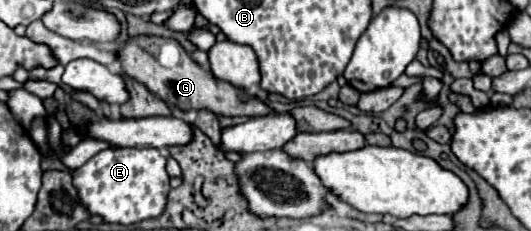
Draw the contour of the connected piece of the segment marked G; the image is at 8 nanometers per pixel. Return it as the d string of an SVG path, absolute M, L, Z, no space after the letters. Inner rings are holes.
M139 36L139 38L131 38L127 42L127 46L119 52L119 62L123 64L123 70L127 76L135 78L137 82L145 84L153 94L161 96L169 106L179 108L179 110L209 110L217 116L247 116L247 118L255 118L255 116L267 116L267 114L275 114L273 108L269 108L265 102L261 102L255 96L249 96L245 90L231 86L229 82L221 82L213 76L211 70L201 68L197 62L191 60L191 56L181 50L181 60L177 66L173 68L165 68L159 64L157 56L159 56L159 48L165 40L161 38L149 38L149 36Z

